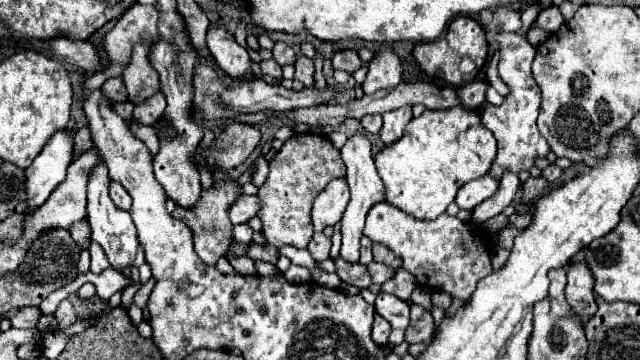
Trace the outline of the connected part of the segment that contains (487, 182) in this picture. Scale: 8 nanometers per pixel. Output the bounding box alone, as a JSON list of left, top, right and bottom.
[457,176,499,210]

